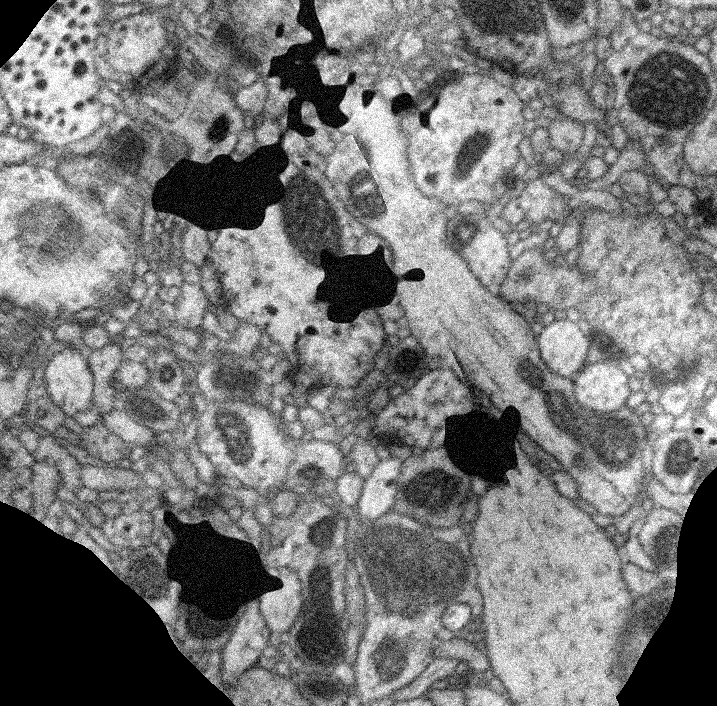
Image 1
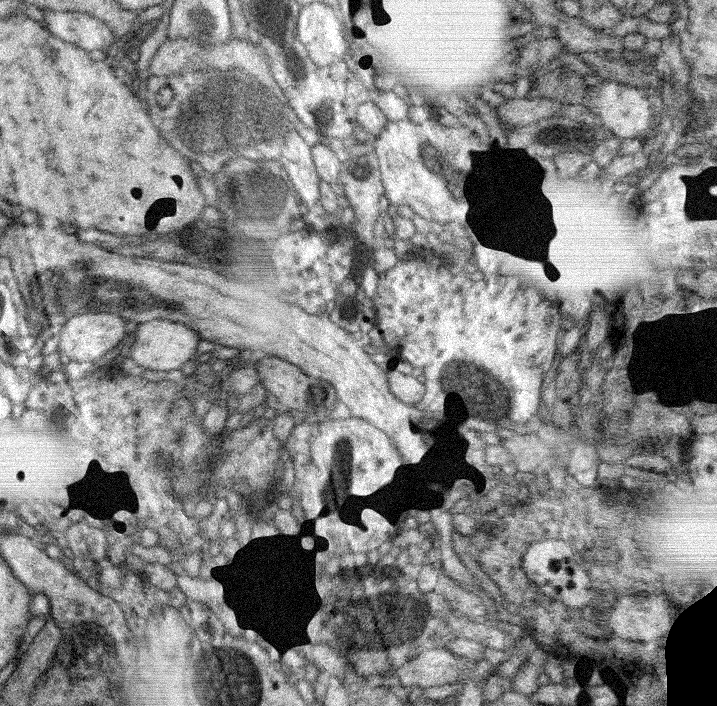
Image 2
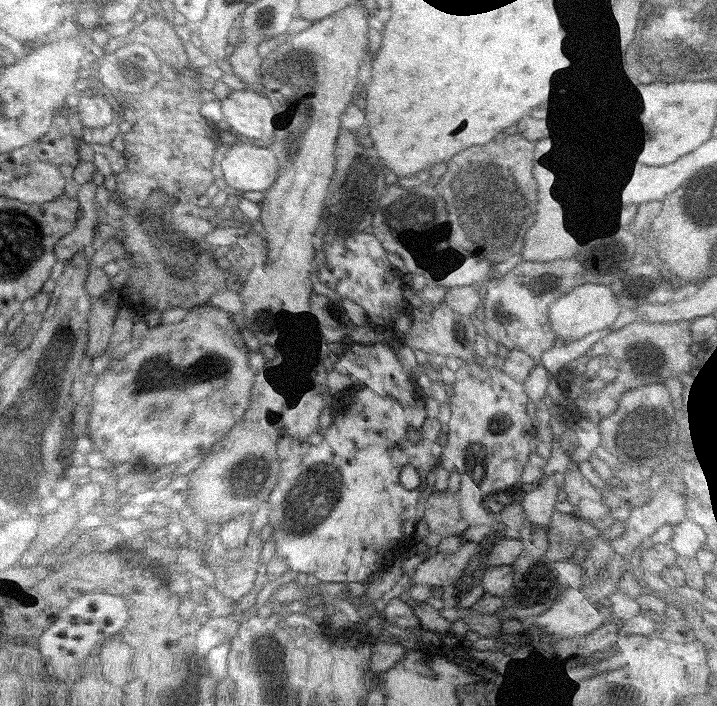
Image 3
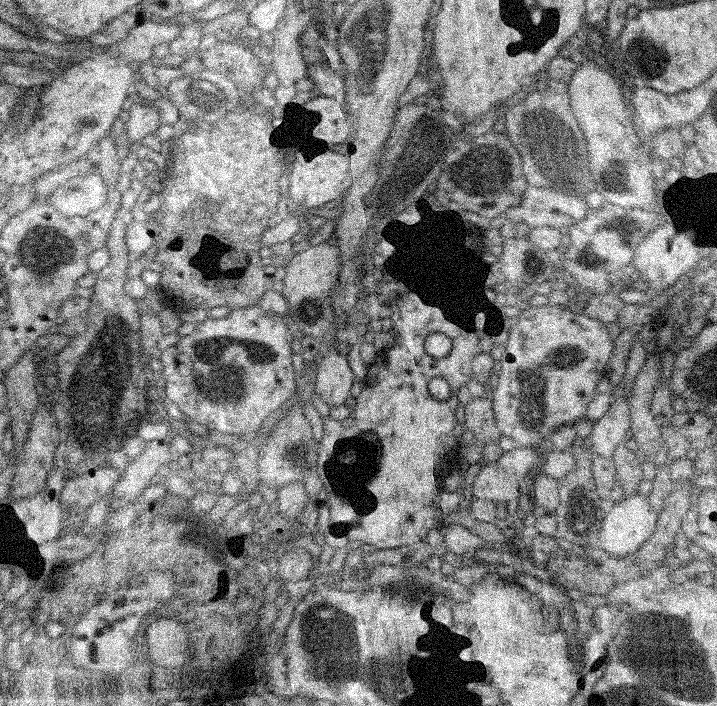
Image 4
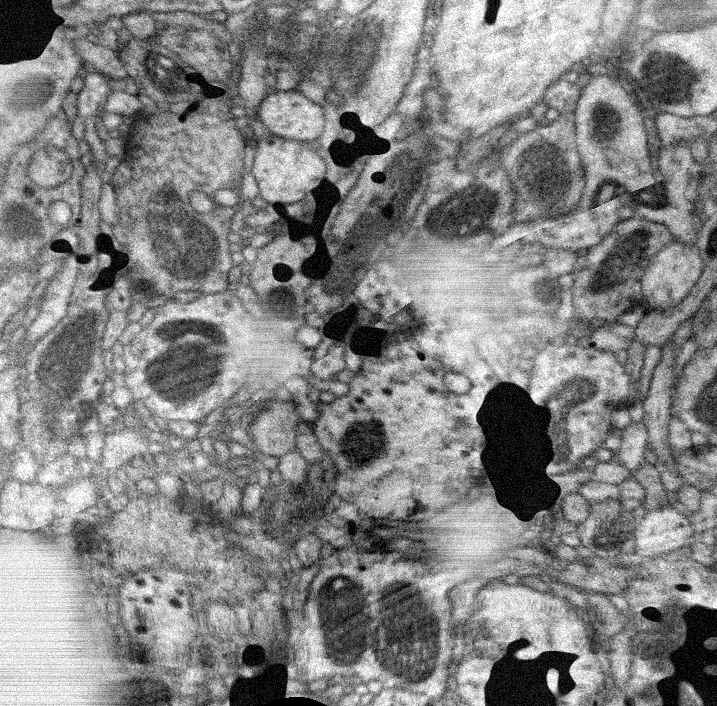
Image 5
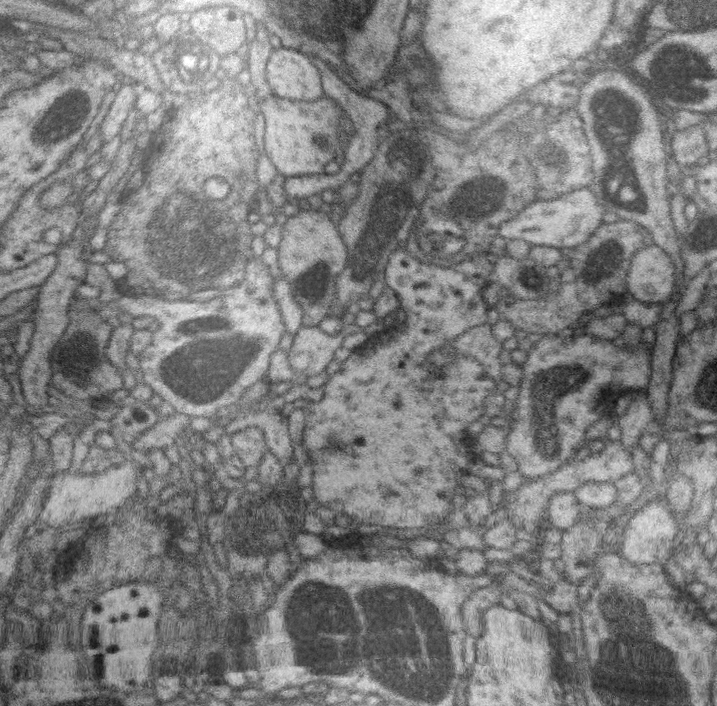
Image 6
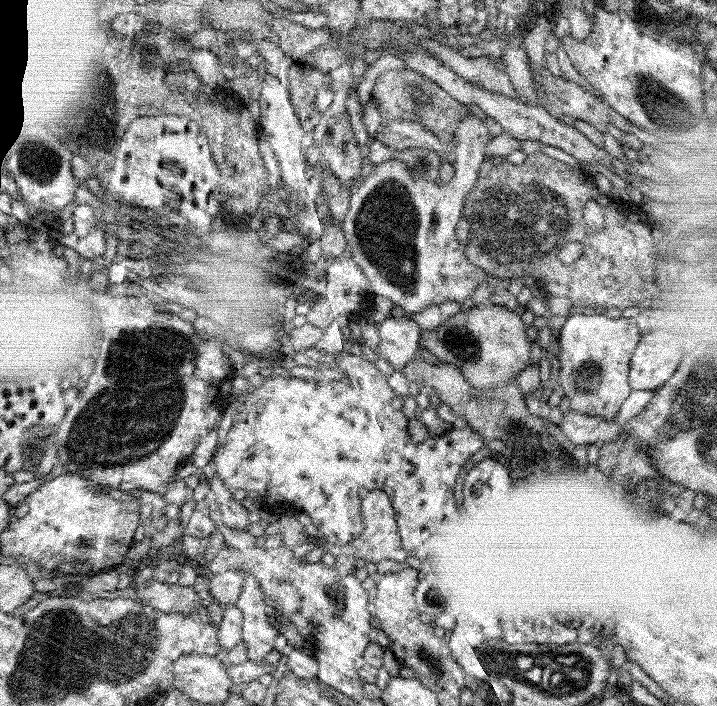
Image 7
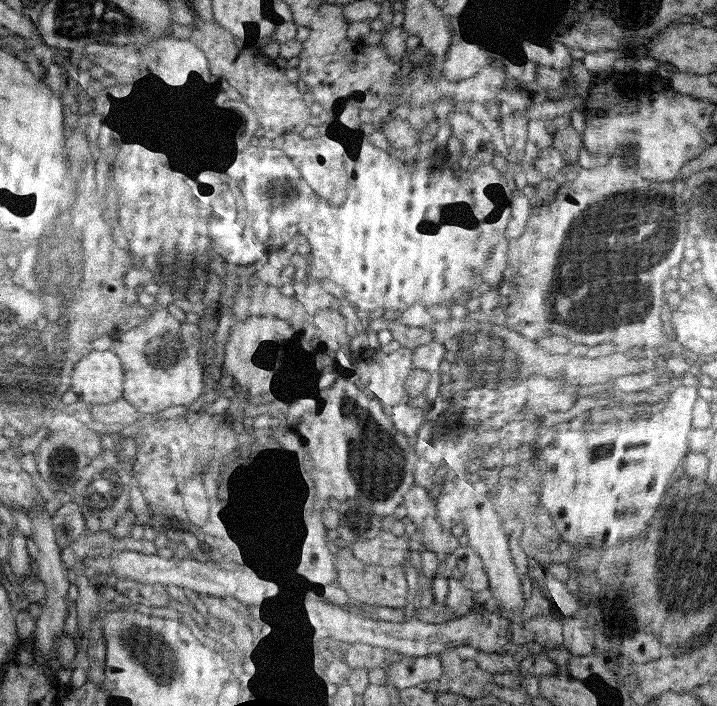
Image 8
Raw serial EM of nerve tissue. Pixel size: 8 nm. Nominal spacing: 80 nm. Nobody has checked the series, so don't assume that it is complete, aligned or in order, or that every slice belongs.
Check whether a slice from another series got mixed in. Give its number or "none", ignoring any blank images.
none

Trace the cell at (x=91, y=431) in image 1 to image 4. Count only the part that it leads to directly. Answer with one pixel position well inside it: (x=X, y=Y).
(x=630, y=473)

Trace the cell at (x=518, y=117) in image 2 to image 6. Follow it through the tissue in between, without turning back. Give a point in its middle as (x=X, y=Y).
(x=639, y=418)

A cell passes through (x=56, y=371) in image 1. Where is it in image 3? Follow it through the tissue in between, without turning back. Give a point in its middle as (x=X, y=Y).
(x=578, y=616)

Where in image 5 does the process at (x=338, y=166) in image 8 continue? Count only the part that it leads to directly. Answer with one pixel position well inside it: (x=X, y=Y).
(x=498, y=357)

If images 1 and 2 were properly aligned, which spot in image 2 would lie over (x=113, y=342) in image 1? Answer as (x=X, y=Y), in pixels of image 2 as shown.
(x=610, y=169)

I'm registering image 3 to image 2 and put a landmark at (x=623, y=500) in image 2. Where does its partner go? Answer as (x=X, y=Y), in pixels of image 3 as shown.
(x=183, y=677)

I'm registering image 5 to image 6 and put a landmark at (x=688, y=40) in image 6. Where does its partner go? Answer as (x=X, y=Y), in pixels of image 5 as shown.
(x=675, y=40)

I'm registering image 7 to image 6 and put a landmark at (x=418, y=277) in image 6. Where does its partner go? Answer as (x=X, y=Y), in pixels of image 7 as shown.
(x=452, y=462)

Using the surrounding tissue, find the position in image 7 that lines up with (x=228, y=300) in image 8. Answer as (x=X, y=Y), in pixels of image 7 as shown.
(x=519, y=420)

